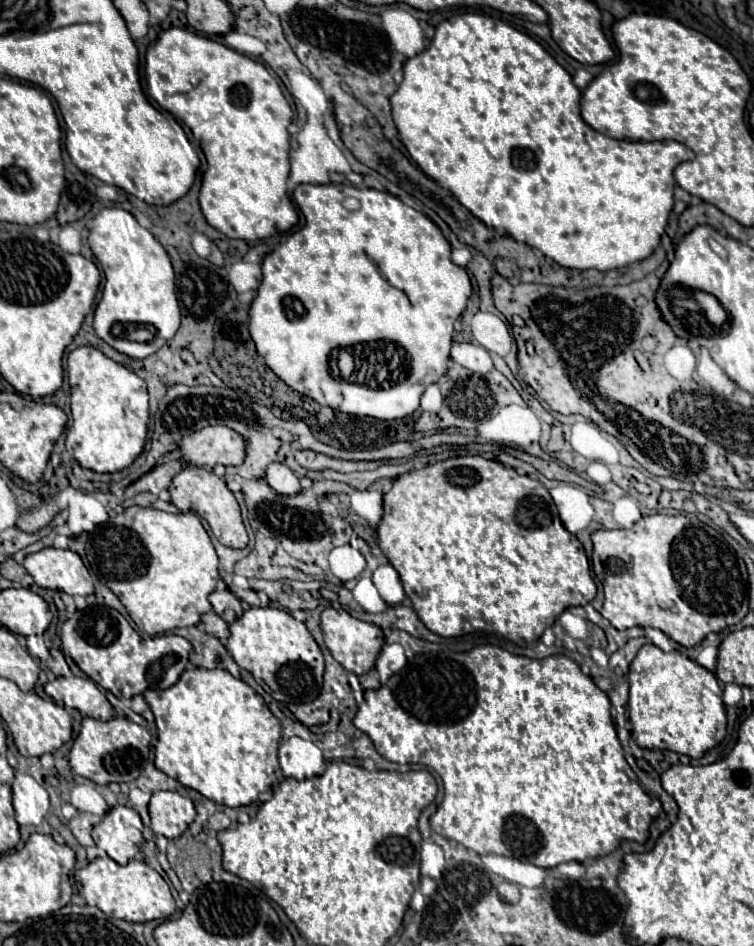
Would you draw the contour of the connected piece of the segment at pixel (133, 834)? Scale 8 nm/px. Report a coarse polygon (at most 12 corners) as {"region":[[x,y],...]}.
{"region":[[112,808],[92,838],[126,866],[142,848],[142,820]]}

